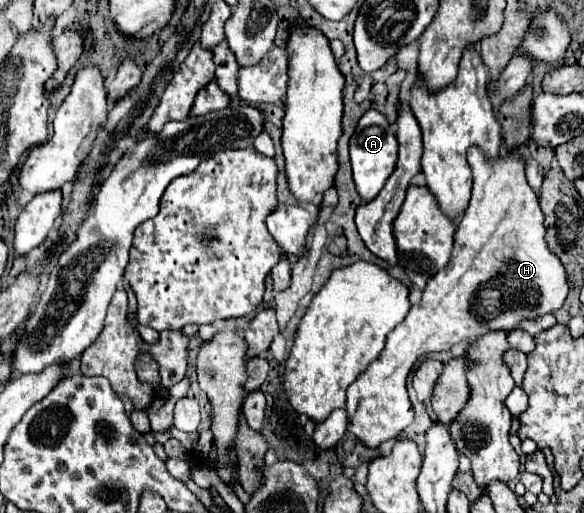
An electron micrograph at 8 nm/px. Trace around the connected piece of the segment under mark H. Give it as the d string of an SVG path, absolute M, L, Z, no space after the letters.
M470 148L468 150L468 164L472 168L472 176L474 176L474 186L472 186L472 198L470 198L470 206L468 210L464 212L460 224L458 224L458 230L454 234L454 248L452 248L452 258L450 262L446 264L444 270L440 270L438 274L434 274L424 292L422 292L422 300L418 306L412 306L408 316L404 318L402 324L398 324L390 334L388 334L388 340L386 340L386 348L382 350L382 356L374 360L374 364L370 364L346 390L346 414L348 414L348 432L352 432L358 440L362 440L368 448L376 448L380 446L384 440L390 440L390 438L396 438L406 426L412 424L414 420L414 410L412 410L412 404L408 400L408 392L406 392L406 376L408 372L412 370L414 362L428 354L428 352L444 352L444 350L450 350L454 344L458 342L470 342L472 338L478 338L480 334L486 334L490 330L512 330L518 326L520 320L524 318L538 318L538 316L544 316L544 314L550 314L550 312L556 312L562 308L566 296L568 296L568 280L566 280L566 270L562 266L562 262L548 250L546 242L544 242L544 224L542 224L542 210L538 206L538 198L536 194L532 192L532 188L528 186L526 182L526 174L524 174L524 158L522 156L514 156L510 154L506 148L502 148L502 156L498 156L494 162L488 160L478 148Z

